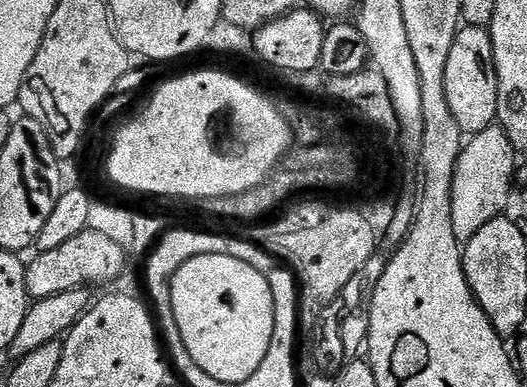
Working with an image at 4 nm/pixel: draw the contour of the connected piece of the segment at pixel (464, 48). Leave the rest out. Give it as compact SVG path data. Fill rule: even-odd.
M462 27L447 58L445 89L462 133L472 134L494 127L499 106L499 82L495 70L495 50L484 28Z

